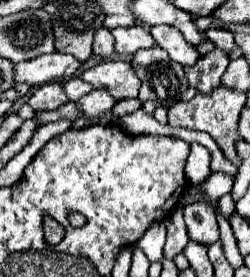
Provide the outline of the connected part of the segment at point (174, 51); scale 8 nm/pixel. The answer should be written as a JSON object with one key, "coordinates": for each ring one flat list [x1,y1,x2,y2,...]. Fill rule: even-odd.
{"coordinates":[[156,25,150,29,150,33,154,41,172,57,172,61,186,67,186,65,194,65,200,59,196,47,188,45,184,37,180,37,180,33,170,25]]}

